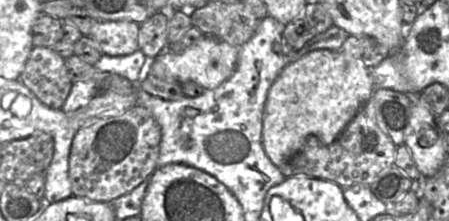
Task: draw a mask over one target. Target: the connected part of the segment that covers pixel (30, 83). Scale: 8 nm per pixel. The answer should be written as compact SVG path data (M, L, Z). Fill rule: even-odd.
M33 47L20 81L41 103L55 110L62 109L73 84L65 59L50 47Z

